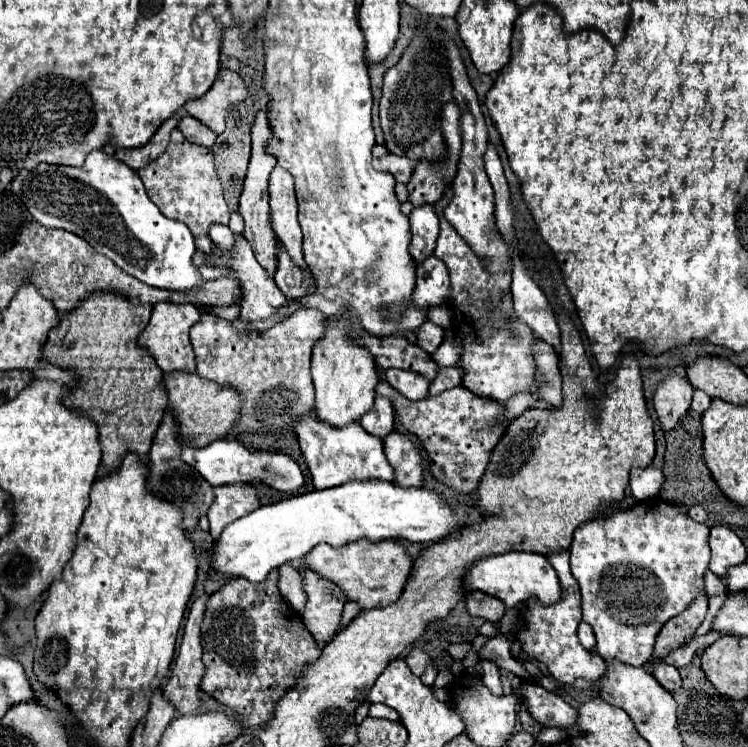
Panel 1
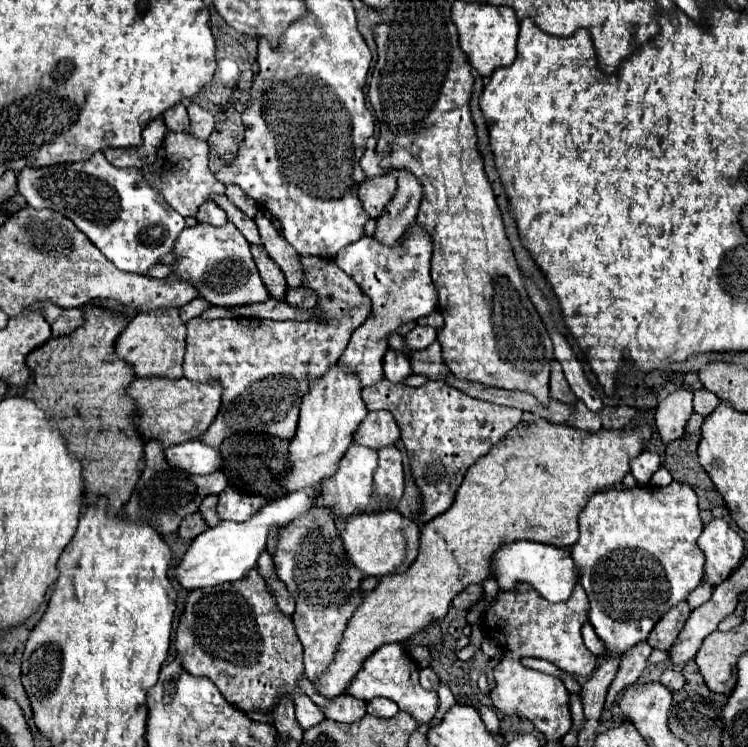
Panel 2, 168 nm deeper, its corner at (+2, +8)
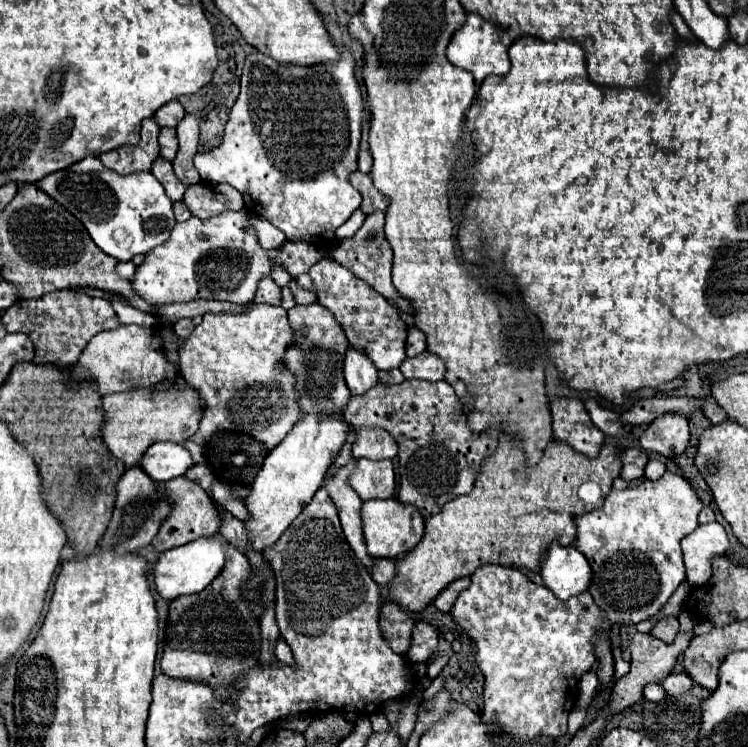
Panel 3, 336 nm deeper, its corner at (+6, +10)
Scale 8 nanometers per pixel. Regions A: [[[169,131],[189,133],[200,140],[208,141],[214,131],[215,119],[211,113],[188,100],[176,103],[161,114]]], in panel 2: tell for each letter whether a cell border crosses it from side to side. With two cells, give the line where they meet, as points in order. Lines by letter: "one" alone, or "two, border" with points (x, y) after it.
A: two, border (184, 102), (189, 119), (187, 132)

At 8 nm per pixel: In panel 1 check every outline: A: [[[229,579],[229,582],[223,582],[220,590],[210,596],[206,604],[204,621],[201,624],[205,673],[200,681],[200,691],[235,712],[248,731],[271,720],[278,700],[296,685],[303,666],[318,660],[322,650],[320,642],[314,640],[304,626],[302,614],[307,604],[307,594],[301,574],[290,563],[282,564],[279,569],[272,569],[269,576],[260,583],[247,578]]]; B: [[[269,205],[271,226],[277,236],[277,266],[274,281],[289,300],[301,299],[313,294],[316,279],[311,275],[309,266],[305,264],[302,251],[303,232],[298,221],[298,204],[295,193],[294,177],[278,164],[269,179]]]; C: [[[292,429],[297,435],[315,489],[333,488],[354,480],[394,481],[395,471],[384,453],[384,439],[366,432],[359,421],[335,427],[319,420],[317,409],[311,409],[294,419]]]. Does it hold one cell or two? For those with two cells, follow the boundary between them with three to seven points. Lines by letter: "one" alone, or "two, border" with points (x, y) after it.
A: two, border (279, 569), (277, 582), (279, 593), (301, 615)
B: two, border (277, 240), (285, 247), (289, 257), (310, 275)
C: one

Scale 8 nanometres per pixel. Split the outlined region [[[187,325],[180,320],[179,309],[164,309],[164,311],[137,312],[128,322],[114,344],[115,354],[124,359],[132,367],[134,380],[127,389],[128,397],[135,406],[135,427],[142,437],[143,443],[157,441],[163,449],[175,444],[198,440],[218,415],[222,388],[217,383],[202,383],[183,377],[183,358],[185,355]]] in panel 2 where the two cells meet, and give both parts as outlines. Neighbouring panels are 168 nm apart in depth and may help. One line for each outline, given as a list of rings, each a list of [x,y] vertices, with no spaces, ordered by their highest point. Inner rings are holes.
[[[179,309],[137,312],[128,322],[114,344],[115,354],[132,367],[135,378],[157,377],[180,379],[183,377],[187,325],[180,320]]]
[[[157,377],[134,378],[128,385],[128,397],[135,406],[135,427],[143,443],[157,441],[163,449],[175,444],[198,440],[218,415],[222,388],[217,383],[202,383],[180,379]]]

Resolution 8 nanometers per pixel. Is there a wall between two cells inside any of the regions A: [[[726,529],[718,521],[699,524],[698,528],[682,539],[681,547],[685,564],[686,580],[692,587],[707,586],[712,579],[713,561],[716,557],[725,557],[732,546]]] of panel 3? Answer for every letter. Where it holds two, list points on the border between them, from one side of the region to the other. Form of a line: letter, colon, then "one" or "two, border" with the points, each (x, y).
A: one

